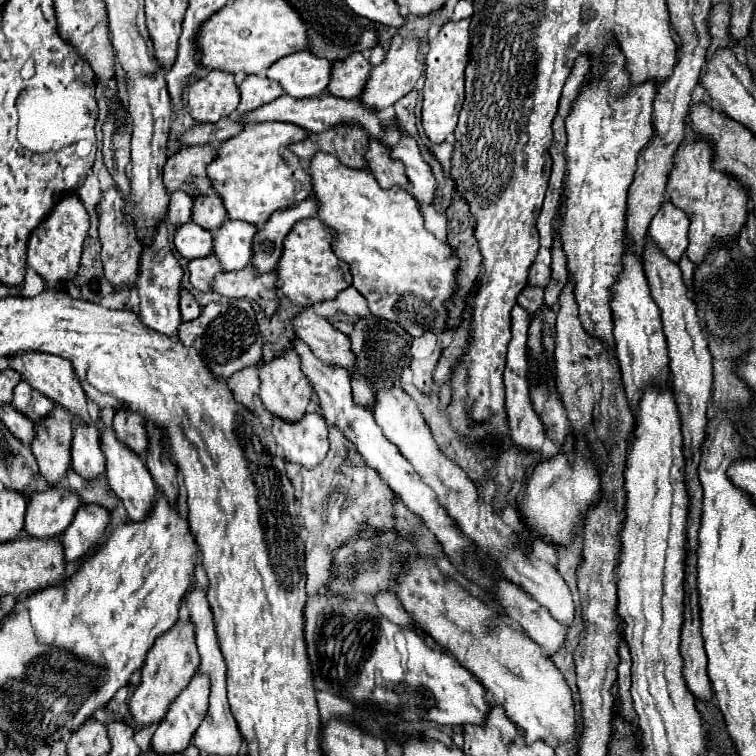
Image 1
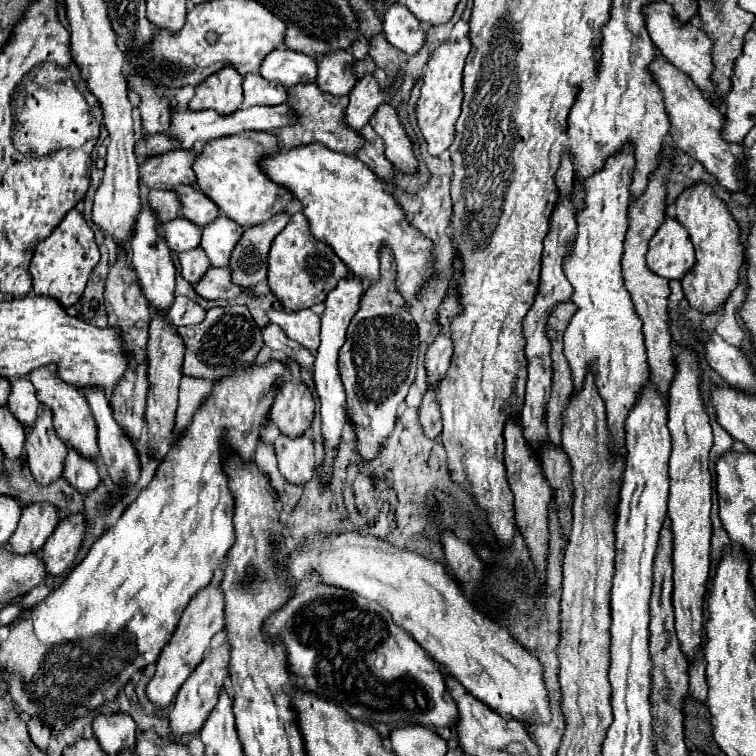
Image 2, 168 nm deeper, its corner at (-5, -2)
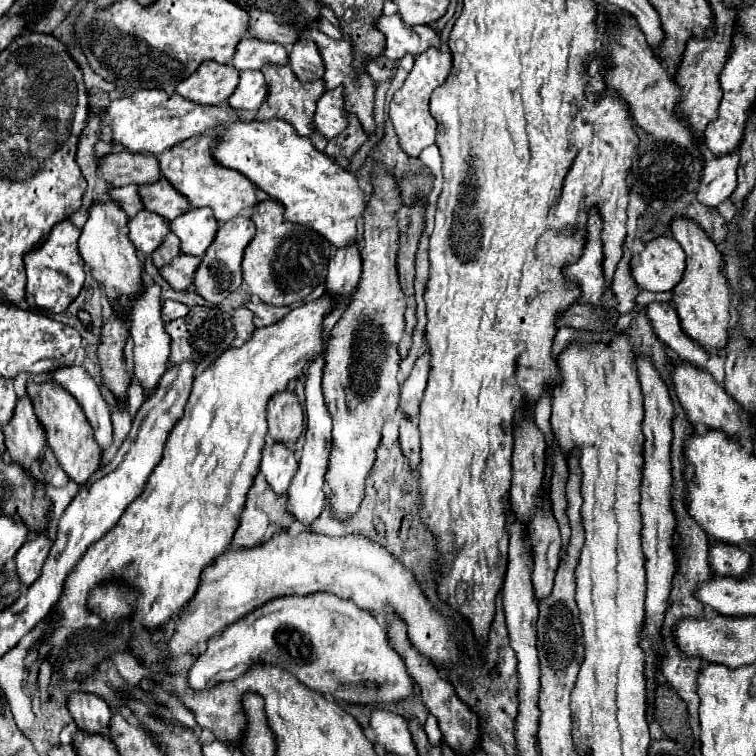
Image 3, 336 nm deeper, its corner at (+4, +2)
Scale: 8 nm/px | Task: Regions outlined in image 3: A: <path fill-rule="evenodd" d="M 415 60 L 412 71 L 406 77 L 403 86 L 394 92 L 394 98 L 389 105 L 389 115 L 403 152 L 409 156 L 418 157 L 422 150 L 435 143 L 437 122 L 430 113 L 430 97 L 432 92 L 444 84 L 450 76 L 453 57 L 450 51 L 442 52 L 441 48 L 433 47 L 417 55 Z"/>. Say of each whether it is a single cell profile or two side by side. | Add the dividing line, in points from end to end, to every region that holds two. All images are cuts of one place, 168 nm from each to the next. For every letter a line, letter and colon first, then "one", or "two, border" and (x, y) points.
A: one

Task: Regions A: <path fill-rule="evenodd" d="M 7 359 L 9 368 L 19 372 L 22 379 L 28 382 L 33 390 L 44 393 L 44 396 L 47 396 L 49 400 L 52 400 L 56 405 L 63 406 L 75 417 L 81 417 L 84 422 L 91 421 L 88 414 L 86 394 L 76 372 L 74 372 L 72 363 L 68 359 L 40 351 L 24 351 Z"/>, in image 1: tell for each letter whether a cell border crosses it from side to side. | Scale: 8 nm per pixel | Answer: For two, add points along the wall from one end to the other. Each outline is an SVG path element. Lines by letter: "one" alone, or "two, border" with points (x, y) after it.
A: one

